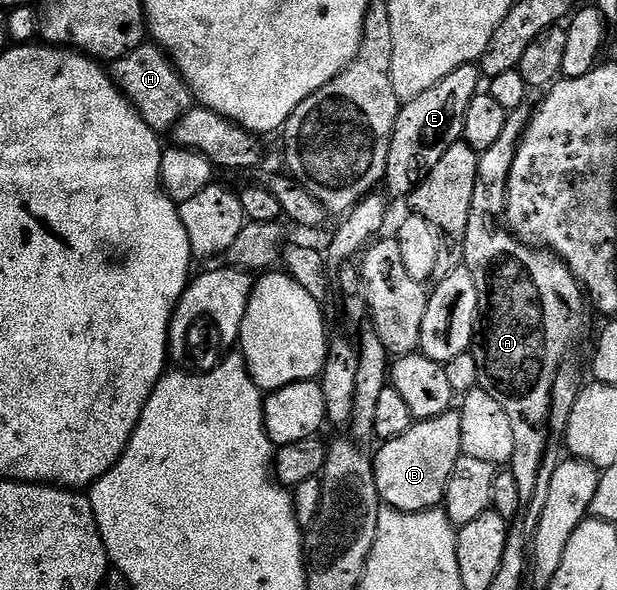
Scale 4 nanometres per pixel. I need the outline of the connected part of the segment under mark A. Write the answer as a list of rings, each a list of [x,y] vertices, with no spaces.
[[[528,106],[516,107],[505,116],[503,133],[491,145],[491,149],[480,152],[477,161],[477,180],[475,197],[471,197],[471,213],[467,221],[467,233],[463,240],[463,263],[468,267],[471,277],[475,277],[475,289],[479,297],[479,341],[471,350],[479,365],[477,386],[481,387],[511,417],[511,429],[515,432],[515,453],[507,465],[515,477],[522,504],[528,505],[535,493],[535,480],[539,477],[539,465],[549,444],[549,410],[551,409],[551,389],[555,377],[561,372],[569,350],[581,335],[585,323],[587,299],[577,278],[569,272],[569,267],[548,249],[538,249],[524,239],[518,239],[502,223],[505,213],[505,194],[511,165],[515,161],[517,147],[525,136],[531,111]]]

